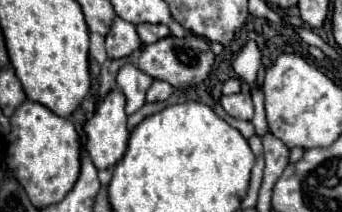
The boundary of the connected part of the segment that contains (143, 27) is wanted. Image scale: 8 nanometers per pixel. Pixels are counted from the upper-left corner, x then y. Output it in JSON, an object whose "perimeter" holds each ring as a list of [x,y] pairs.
{"perimeter":[[[139,23],[137,25],[137,33],[139,33],[139,37],[141,37],[141,41],[145,45],[147,43],[155,43],[155,41],[171,35],[167,25],[151,25],[151,23]]]}

